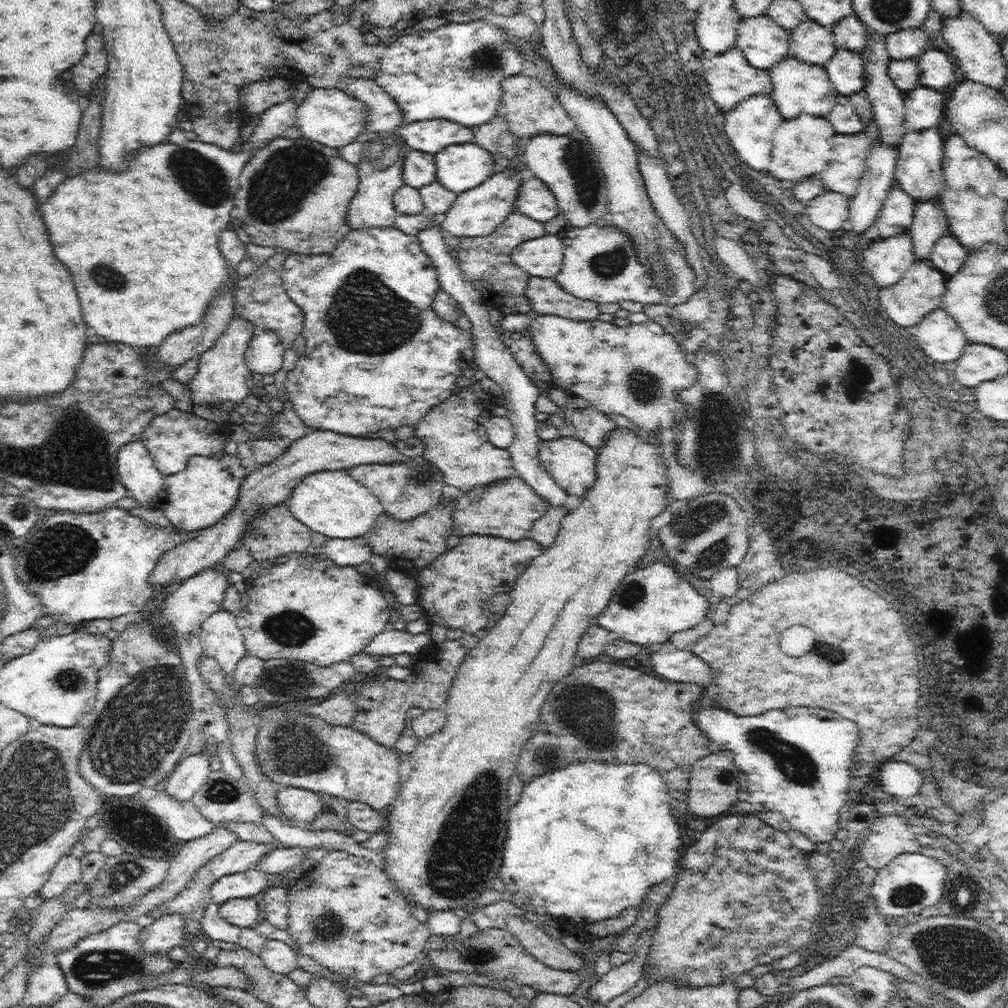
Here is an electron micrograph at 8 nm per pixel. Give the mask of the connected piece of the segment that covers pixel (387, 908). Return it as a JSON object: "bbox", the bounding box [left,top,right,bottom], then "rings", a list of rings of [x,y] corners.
{"bbox":[287,850,431,983],"rings":[[[331,850],[328,852],[328,856],[324,857],[316,867],[313,868],[312,872],[304,878],[300,877],[300,880],[296,880],[288,890],[288,926],[287,931],[292,937],[293,941],[296,941],[298,948],[302,954],[307,954],[313,958],[320,966],[328,968],[332,973],[336,972],[343,977],[353,978],[359,980],[360,982],[370,983],[374,981],[374,978],[382,973],[390,974],[394,972],[396,968],[402,968],[410,962],[414,962],[421,952],[425,952],[424,948],[426,942],[431,937],[431,930],[428,928],[427,923],[414,918],[411,909],[409,908],[409,903],[407,902],[404,895],[396,889],[396,885],[388,879],[386,873],[383,869],[378,868],[373,862],[362,858],[361,856],[350,856],[342,850]]]}

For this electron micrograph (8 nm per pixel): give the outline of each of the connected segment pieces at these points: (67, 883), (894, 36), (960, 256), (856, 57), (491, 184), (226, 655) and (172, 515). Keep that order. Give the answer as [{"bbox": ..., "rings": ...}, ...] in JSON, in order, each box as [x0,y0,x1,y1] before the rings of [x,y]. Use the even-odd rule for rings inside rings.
[{"bbox":[40,854,83,899],"rings":[[[72,854],[62,856],[56,866],[51,870],[50,878],[40,890],[40,897],[50,899],[54,896],[62,896],[72,884],[80,883],[83,874],[81,871],[81,859]]]},{"bbox":[884,28,931,60],"rings":[[[906,28],[884,36],[886,52],[891,60],[918,59],[931,47],[924,31],[918,28]]]},{"bbox":[930,234,970,277],"rings":[[[950,234],[940,238],[931,249],[930,260],[933,260],[934,266],[941,269],[947,277],[956,274],[958,269],[962,268],[970,253]]]},{"bbox":[825,49,866,96],"rings":[[[837,49],[825,64],[828,76],[842,96],[850,96],[866,86],[866,69],[861,52]]]},{"bbox":[441,169,524,239],"rings":[[[514,169],[494,172],[482,185],[466,190],[457,196],[452,207],[441,216],[441,230],[449,232],[456,239],[489,236],[514,210],[514,202],[518,198],[517,192],[522,182],[524,180],[522,180],[520,172]]]},{"bbox":[198,608,247,689],"rings":[[[224,608],[211,614],[202,622],[198,635],[204,656],[214,659],[227,675],[231,686],[239,689],[234,682],[234,672],[247,653],[234,614]]]},{"bbox":[157,453,248,533],"rings":[[[224,453],[221,457],[210,458],[194,455],[188,459],[186,468],[163,476],[160,496],[157,499],[158,508],[183,533],[187,531],[201,531],[214,524],[218,524],[236,504],[240,486],[248,474],[238,455]]]}]

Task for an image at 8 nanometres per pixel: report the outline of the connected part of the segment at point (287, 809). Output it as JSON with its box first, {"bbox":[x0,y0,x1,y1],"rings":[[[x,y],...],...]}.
{"bbox":[277,786,322,827],"rings":[[[281,786],[277,792],[277,807],[292,824],[305,827],[321,811],[322,797],[305,789]]]}

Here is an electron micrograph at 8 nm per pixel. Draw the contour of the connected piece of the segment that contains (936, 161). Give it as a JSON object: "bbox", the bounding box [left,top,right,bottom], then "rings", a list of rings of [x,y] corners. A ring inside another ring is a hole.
{"bbox":[894,128,944,203],"rings":[[[936,128],[906,133],[900,142],[894,179],[896,186],[910,195],[917,203],[939,201],[944,189],[944,174],[941,171],[944,140]]]}

